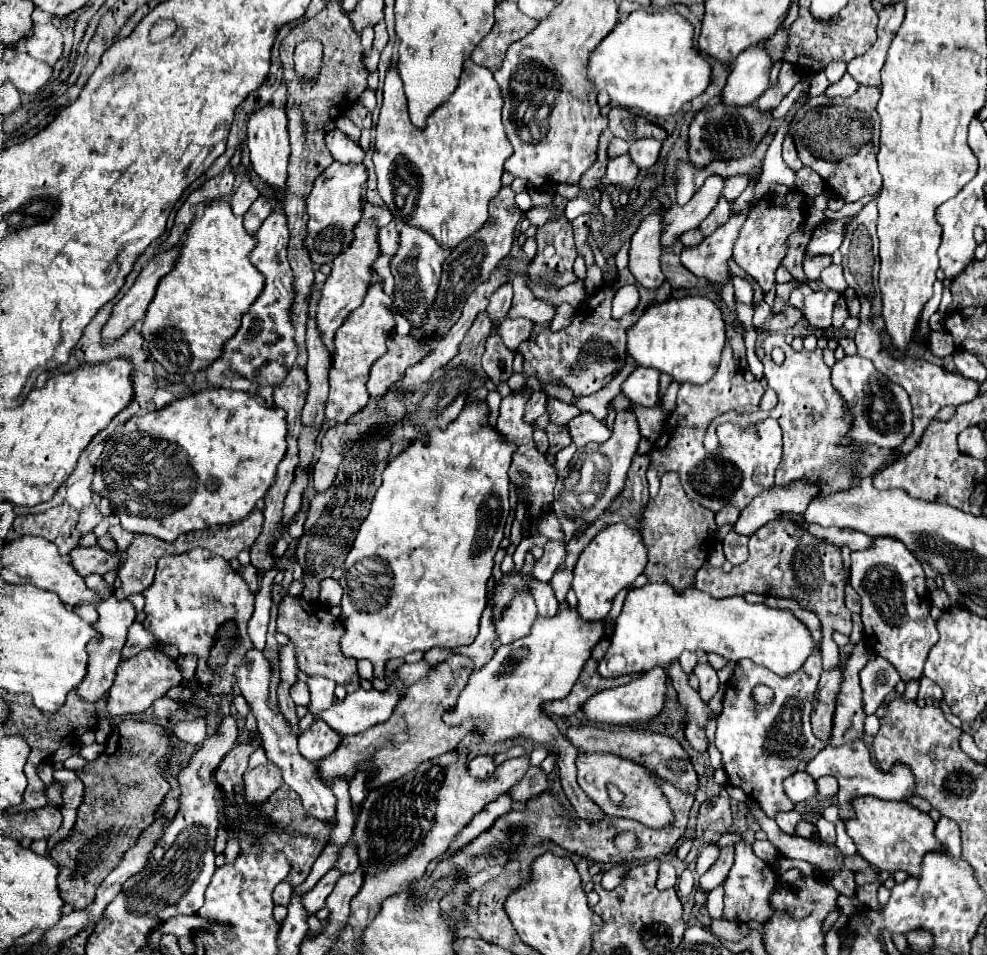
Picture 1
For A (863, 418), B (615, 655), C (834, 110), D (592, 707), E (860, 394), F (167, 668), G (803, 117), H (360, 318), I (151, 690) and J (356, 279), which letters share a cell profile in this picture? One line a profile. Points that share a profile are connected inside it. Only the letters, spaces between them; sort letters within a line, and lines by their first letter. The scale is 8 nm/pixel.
A E
B
C G
D
F I
H
J

